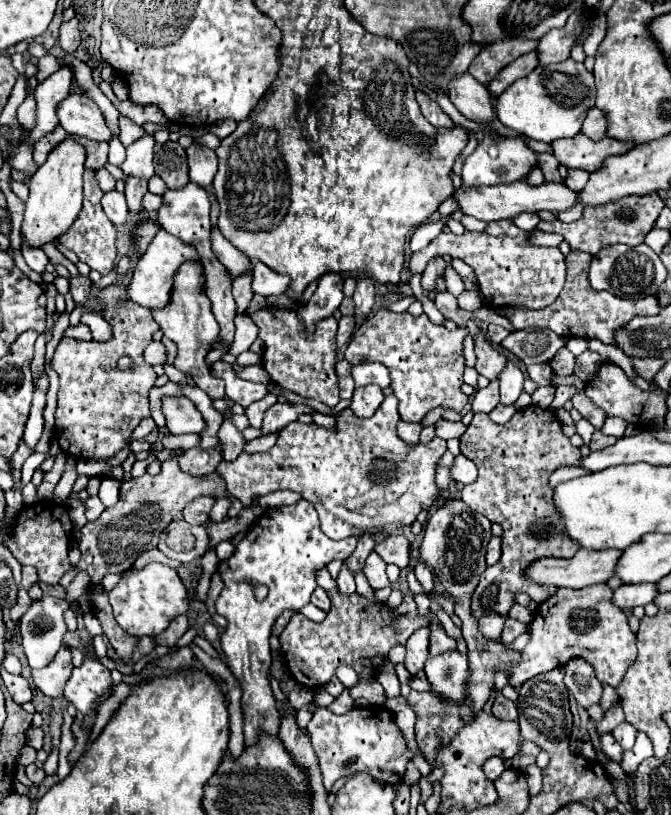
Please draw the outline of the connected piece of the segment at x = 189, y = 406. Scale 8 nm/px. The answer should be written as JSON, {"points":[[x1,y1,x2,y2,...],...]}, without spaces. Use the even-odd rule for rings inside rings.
{"points":[[165,396,163,414,167,418,167,428,171,434,189,434,189,432,201,434,207,426,201,412,185,396,179,396,179,398]]}

